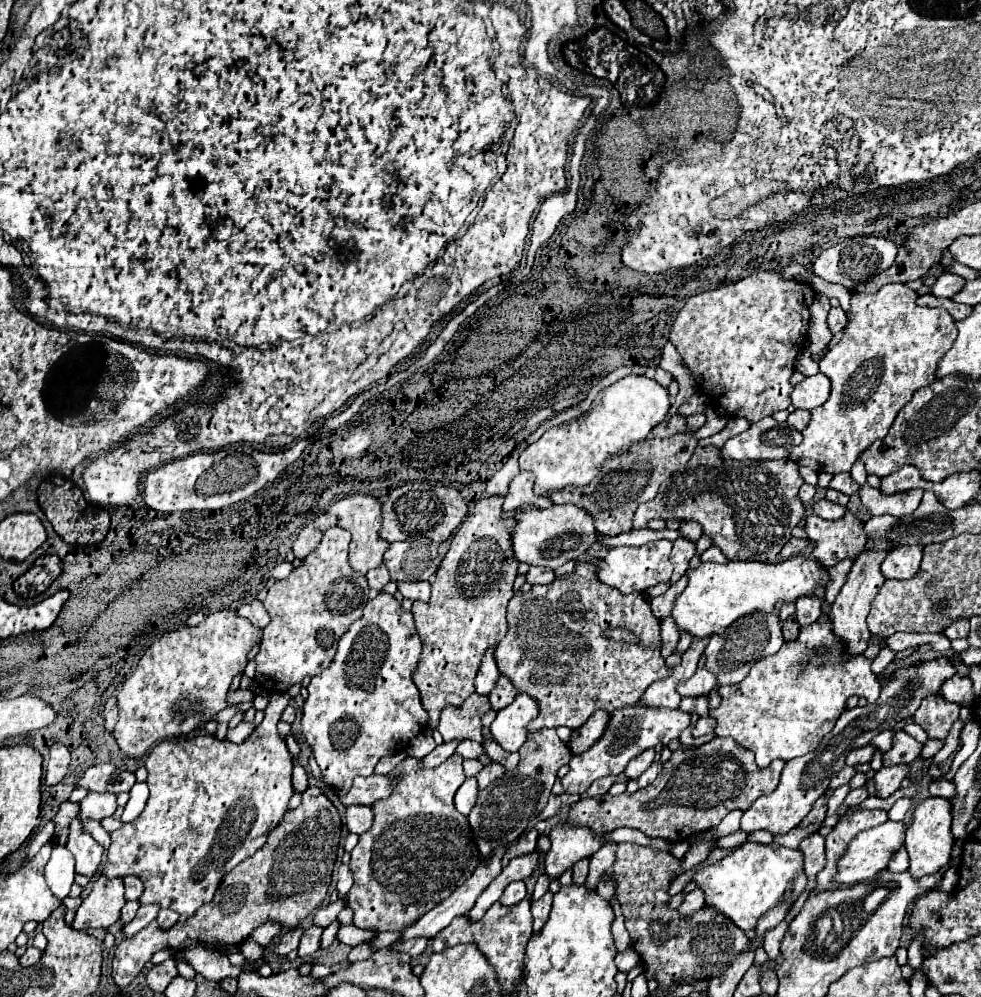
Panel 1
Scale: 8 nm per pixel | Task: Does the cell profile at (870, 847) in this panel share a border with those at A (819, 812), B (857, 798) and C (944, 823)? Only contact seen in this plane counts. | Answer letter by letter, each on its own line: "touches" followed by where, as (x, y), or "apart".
A: apart
B: apart
C: touches (904, 836)

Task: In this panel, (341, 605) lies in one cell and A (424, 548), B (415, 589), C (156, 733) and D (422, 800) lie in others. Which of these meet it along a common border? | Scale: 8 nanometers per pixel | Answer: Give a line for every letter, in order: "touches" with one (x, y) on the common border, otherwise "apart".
A: apart
B: apart
C: touches (261, 636)
D: apart

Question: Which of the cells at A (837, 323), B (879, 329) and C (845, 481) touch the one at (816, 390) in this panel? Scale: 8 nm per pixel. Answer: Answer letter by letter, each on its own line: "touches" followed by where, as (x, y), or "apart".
A: apart
B: touches (829, 392)
C: apart

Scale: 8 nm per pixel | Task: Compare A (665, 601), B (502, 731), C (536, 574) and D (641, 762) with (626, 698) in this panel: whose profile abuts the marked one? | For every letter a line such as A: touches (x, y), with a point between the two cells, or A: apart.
A: touches (652, 611)
B: touches (537, 705)
C: touches (544, 584)
D: apart

